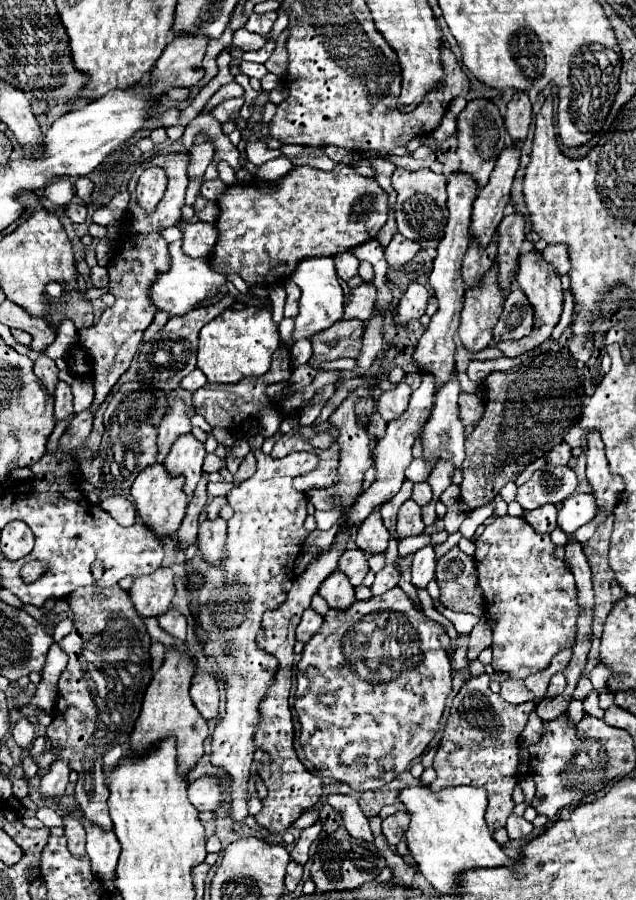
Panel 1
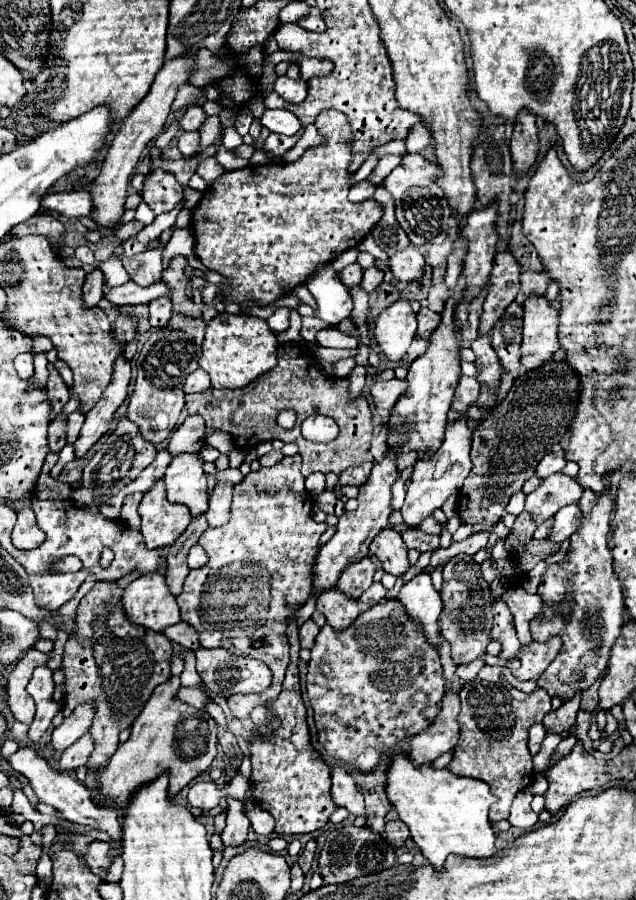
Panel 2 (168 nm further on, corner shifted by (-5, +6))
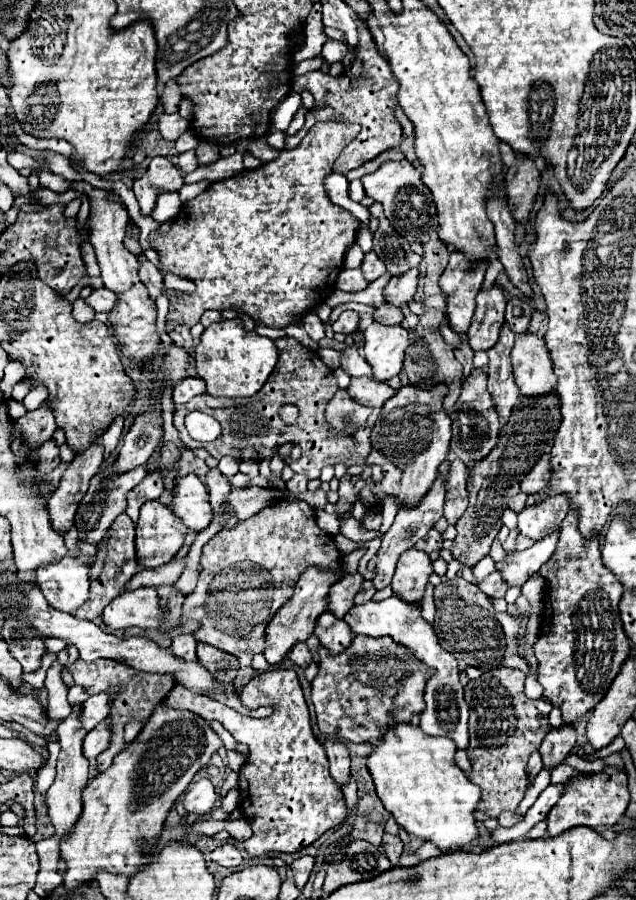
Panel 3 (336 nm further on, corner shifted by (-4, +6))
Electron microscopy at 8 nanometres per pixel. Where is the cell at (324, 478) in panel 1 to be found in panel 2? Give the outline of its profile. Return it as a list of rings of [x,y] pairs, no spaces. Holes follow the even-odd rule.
[[[282,355],[278,359],[278,365],[272,371],[260,375],[248,387],[242,387],[242,389],[208,389],[208,391],[202,391],[202,393],[192,393],[192,395],[186,395],[186,407],[188,407],[190,415],[194,415],[194,413],[202,415],[208,429],[222,429],[222,431],[230,433],[236,441],[236,447],[240,447],[244,451],[250,451],[258,443],[270,441],[270,439],[282,439],[284,443],[296,443],[300,447],[300,455],[304,459],[304,477],[308,477],[310,473],[316,473],[316,471],[320,471],[320,473],[330,473],[330,471],[332,473],[342,473],[346,467],[362,465],[366,461],[374,461],[374,457],[370,455],[372,411],[368,407],[366,397],[360,395],[360,399],[348,399],[348,379],[346,377],[342,379],[342,377],[322,375],[322,373],[318,373],[318,367],[319,365],[314,359],[310,361],[310,355],[298,355],[298,357]],[[282,409],[294,409],[296,415],[298,415],[298,421],[296,421],[294,429],[290,429],[290,431],[278,427],[278,423],[276,423],[276,415]],[[308,415],[328,415],[328,417],[332,417],[340,427],[338,439],[328,443],[328,445],[306,443],[300,435],[300,423]]]

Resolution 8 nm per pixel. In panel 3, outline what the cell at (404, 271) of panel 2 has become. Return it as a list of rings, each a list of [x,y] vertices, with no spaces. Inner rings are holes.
[[[411,269],[407,271],[405,275],[399,275],[399,277],[393,277],[383,295],[385,295],[385,301],[393,307],[403,307],[403,305],[409,305],[415,297],[415,291],[417,291],[417,277],[419,277],[419,271],[417,269]]]

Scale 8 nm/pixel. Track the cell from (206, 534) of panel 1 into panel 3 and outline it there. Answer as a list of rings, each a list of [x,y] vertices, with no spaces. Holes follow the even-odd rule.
[[[215,467],[215,469],[209,469],[209,473],[207,473],[207,489],[209,489],[209,495],[211,495],[213,513],[217,515],[221,503],[225,501],[225,497],[227,497],[229,491],[231,491],[231,483],[229,483],[227,477],[223,477],[223,473]]]

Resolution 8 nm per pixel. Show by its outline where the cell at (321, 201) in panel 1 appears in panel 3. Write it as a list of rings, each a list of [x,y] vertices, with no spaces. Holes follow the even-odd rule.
[[[335,121],[315,123],[299,147],[283,149],[277,159],[259,169],[241,171],[235,177],[211,183],[201,195],[181,207],[167,233],[149,233],[149,245],[159,255],[159,271],[189,279],[197,287],[193,293],[163,291],[171,303],[165,325],[167,333],[177,325],[193,327],[207,309],[235,309],[265,327],[285,327],[321,305],[335,291],[335,279],[343,269],[345,251],[355,243],[359,221],[329,201],[323,179],[359,129],[359,125]]]

